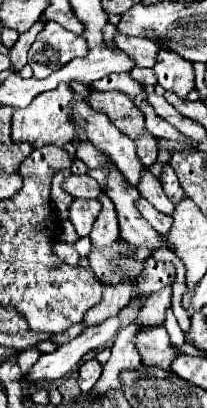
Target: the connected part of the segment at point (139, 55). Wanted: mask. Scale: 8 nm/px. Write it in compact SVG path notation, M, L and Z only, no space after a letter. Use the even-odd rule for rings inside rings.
M115 35L115 43L119 45L121 51L125 51L129 57L133 57L137 67L151 67L155 61L155 53L159 51L159 47L149 41L149 39L141 39L141 37L123 37L123 35Z

